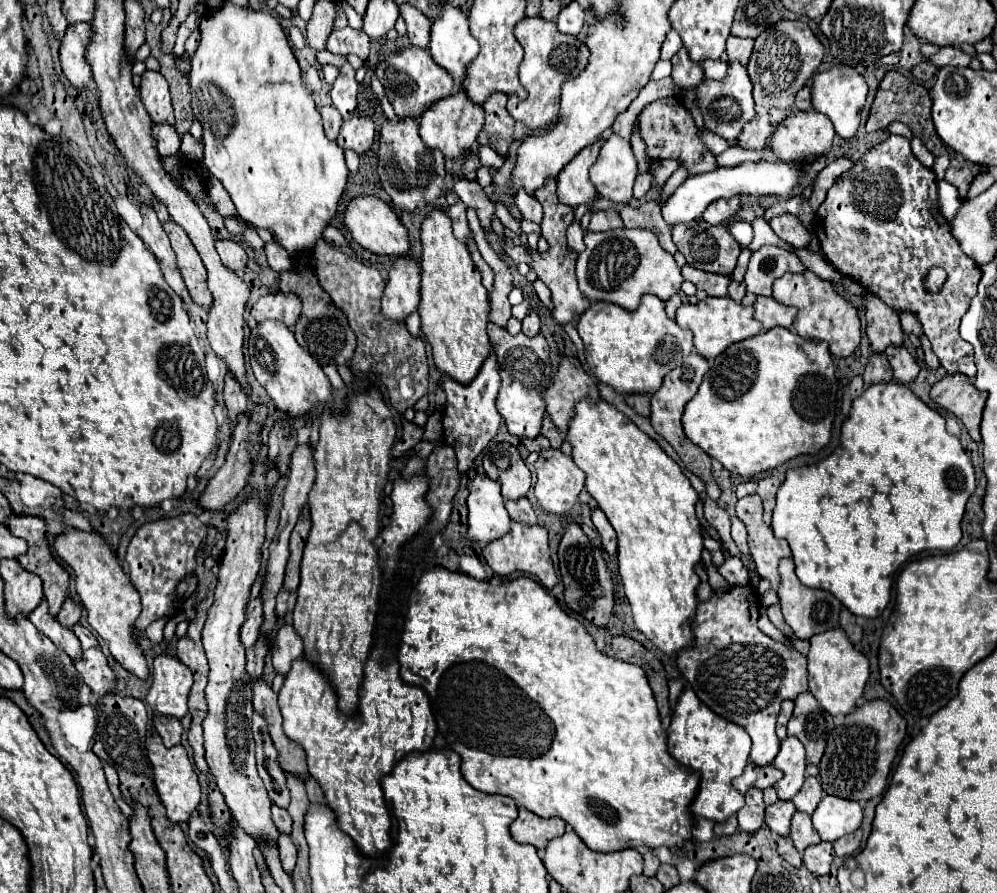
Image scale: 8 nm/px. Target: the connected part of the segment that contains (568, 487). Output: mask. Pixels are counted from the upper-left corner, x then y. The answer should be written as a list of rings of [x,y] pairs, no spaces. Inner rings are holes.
[[[542,450],[536,464],[534,496],[538,504],[552,514],[566,514],[584,488],[584,472],[560,450]]]

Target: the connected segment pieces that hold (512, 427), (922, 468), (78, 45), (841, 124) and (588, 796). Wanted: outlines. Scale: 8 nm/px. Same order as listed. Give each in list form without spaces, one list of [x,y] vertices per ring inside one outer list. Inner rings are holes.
[[[488,322],[488,336],[496,352],[496,362],[502,378],[502,386],[496,398],[496,408],[506,422],[506,428],[512,436],[518,438],[536,438],[542,430],[542,418],[546,414],[544,390],[552,380],[552,362],[550,362],[550,346],[542,334],[536,336],[512,336],[506,328]]]
[[[874,384],[860,398],[852,402],[852,412],[850,418],[842,424],[842,444],[830,454],[830,456],[811,465],[802,466],[802,468],[792,468],[786,472],[786,480],[778,490],[778,500],[772,516],[772,530],[776,538],[788,540],[796,564],[796,576],[808,586],[808,588],[822,588],[832,592],[852,614],[864,616],[864,618],[876,618],[880,616],[892,596],[892,584],[894,584],[894,574],[900,570],[900,566],[918,552],[924,550],[952,550],[960,538],[960,522],[964,516],[966,502],[974,494],[974,468],[972,462],[962,448],[960,440],[946,430],[946,420],[932,410],[928,404],[924,404],[908,386],[904,384]]]
[[[84,22],[70,24],[60,46],[62,72],[70,80],[70,84],[78,90],[84,90],[86,84],[92,82],[92,70],[88,60],[84,58],[84,52],[90,44],[90,36],[92,36],[90,24]]]
[[[834,66],[826,72],[816,74],[812,80],[814,80],[814,84],[812,84],[812,106],[832,120],[838,136],[842,136],[844,140],[852,138],[860,126],[860,110],[864,108],[864,102],[868,96],[868,86],[866,86],[864,76],[858,74],[850,66],[838,66],[838,68]]]
[[[430,566],[422,572],[420,580],[414,586],[412,598],[406,608],[406,616],[402,622],[400,642],[398,642],[398,664],[400,678],[406,684],[422,688],[432,704],[432,712],[438,724],[440,734],[448,742],[448,746],[462,756],[462,774],[470,786],[486,794],[504,794],[514,798],[520,806],[536,812],[542,818],[560,816],[566,824],[574,828],[574,832],[584,840],[584,844],[596,852],[614,852],[622,848],[656,848],[656,846],[682,846],[684,840],[692,838],[694,816],[688,812],[692,798],[696,796],[700,784],[700,772],[694,772],[682,764],[678,764],[668,748],[666,748],[666,732],[662,730],[656,700],[652,688],[646,680],[646,674],[640,666],[620,662],[598,652],[592,636],[586,628],[570,614],[566,614],[558,602],[548,596],[548,592],[532,578],[520,576],[508,582],[492,582],[492,580],[476,580],[464,572],[452,572],[444,566]]]

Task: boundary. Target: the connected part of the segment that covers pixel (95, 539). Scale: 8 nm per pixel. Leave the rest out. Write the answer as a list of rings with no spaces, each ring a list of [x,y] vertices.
[[[80,528],[62,532],[54,538],[54,550],[56,554],[74,570],[76,574],[76,590],[78,596],[88,610],[88,624],[108,640],[112,656],[132,674],[138,678],[148,676],[148,666],[142,656],[142,650],[138,642],[132,638],[132,624],[138,618],[142,606],[140,606],[140,594],[130,582],[128,574],[122,570],[118,558],[110,550],[110,546],[104,542],[104,538],[96,532],[86,532]]]

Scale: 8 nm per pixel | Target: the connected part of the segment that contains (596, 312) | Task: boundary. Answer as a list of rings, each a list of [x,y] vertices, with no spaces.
[[[644,294],[642,302],[636,312],[624,312],[624,308],[610,304],[610,302],[596,302],[584,312],[578,320],[578,334],[584,342],[584,354],[586,354],[586,364],[592,376],[602,382],[612,386],[618,394],[654,394],[664,376],[682,364],[688,354],[692,354],[692,334],[690,330],[682,330],[674,320],[670,320],[664,312],[664,302],[658,296]]]

